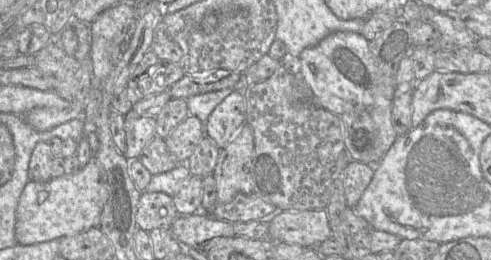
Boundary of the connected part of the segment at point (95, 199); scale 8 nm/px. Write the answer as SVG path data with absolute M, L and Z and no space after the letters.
M94 156L74 174L64 174L42 182L29 181L20 196L16 210L17 244L47 242L97 227L106 198L107 189Z

